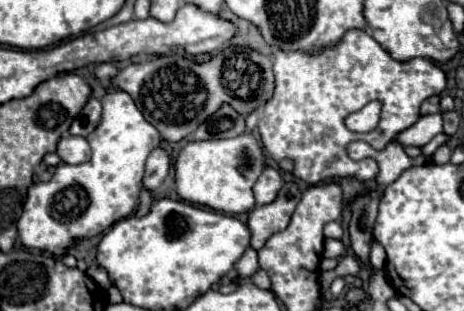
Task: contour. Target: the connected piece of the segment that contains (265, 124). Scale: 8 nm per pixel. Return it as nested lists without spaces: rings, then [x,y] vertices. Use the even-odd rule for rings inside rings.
[[[349,30],[343,36],[339,46],[325,48],[319,56],[307,56],[303,52],[281,52],[279,50],[275,56],[273,72],[275,72],[277,86],[275,86],[273,98],[263,108],[263,118],[259,122],[261,140],[263,140],[265,150],[273,156],[273,160],[279,162],[281,158],[293,158],[297,162],[293,174],[309,184],[323,182],[329,176],[331,178],[355,176],[359,180],[369,180],[369,178],[377,176],[379,168],[371,158],[367,158],[363,162],[355,162],[347,156],[345,146],[351,140],[365,140],[375,150],[385,148],[385,144],[389,144],[399,130],[411,126],[419,118],[421,102],[429,96],[441,94],[445,88],[445,74],[439,66],[435,66],[433,62],[429,62],[425,58],[415,58],[411,62],[397,62],[365,30]],[[371,100],[379,100],[382,104],[379,126],[365,134],[351,132],[343,122],[345,116],[361,110]]]

